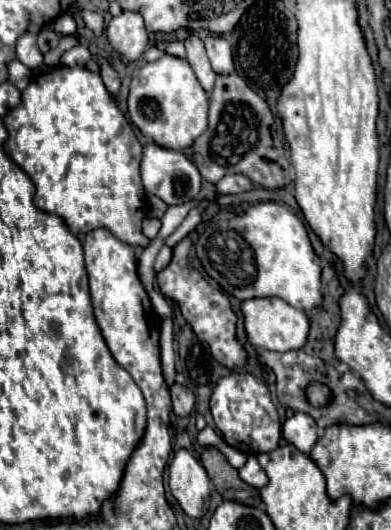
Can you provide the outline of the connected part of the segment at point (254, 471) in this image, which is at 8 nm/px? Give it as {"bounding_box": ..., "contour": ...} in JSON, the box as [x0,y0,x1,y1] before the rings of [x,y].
{"bounding_box":[239,456,269,488],"contour":[[[249,456],[249,460],[247,460],[247,464],[239,470],[239,476],[241,476],[241,480],[245,480],[249,486],[253,486],[253,488],[263,488],[269,480],[267,480],[267,474],[263,472],[263,468],[257,464],[257,460],[255,460],[255,456]]]}

